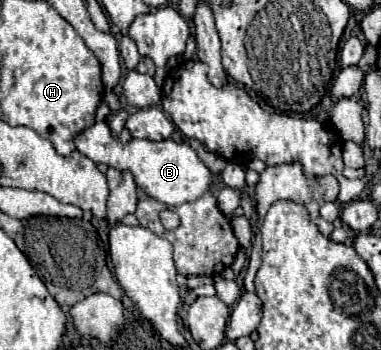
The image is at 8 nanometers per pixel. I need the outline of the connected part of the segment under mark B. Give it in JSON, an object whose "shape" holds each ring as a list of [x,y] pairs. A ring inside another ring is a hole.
{"shape":[[[97,122],[93,128],[83,130],[75,136],[75,146],[81,154],[85,154],[95,164],[107,164],[117,168],[119,172],[131,172],[135,184],[151,198],[159,200],[161,204],[175,208],[185,202],[197,200],[213,182],[211,170],[201,162],[197,152],[187,144],[177,144],[175,140],[135,140],[121,142],[111,134],[107,122]]]}

